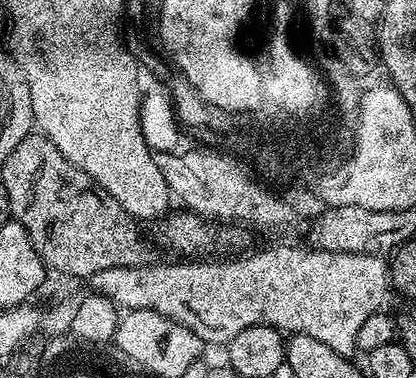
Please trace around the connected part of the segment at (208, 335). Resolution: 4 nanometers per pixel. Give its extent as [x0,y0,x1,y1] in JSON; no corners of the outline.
[92,246,390,356]

